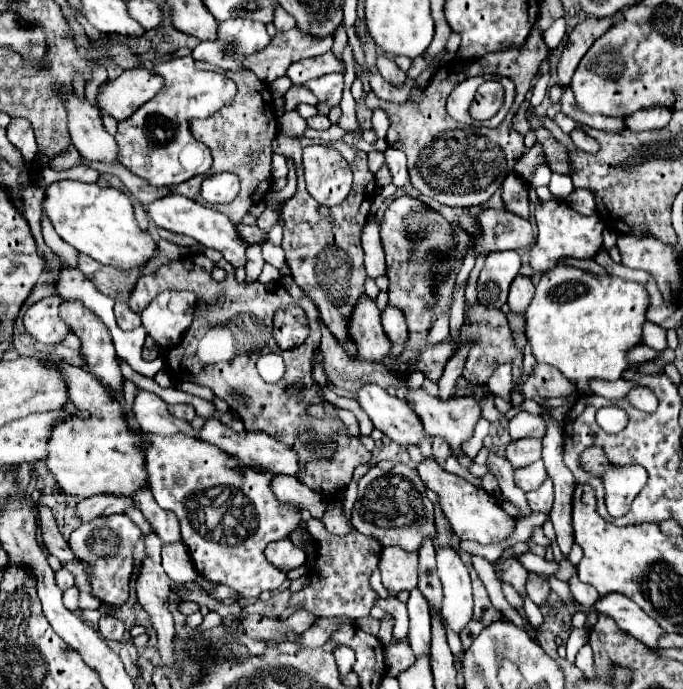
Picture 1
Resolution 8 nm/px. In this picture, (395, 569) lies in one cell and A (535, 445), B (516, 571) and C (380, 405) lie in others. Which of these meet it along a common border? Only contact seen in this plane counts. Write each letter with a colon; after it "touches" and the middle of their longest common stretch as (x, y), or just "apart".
A: apart
B: apart
C: apart

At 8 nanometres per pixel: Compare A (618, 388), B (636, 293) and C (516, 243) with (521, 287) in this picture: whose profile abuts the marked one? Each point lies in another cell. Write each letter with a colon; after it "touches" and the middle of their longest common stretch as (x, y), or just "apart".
A: apart
B: touches (531, 299)
C: apart

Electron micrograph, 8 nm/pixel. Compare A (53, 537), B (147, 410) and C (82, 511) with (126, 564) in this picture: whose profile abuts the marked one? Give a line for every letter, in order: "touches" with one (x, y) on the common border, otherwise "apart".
A: touches (72, 550)
B: apart
C: touches (103, 515)

